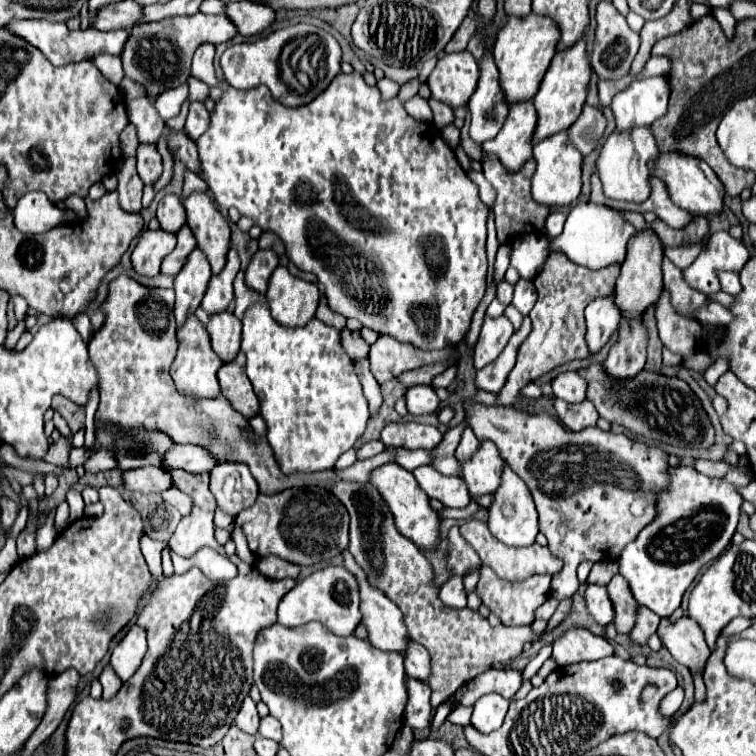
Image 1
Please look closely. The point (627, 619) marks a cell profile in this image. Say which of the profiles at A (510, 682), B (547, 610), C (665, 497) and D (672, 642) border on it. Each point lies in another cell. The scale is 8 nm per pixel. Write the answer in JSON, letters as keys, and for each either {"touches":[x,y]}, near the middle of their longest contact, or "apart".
{"A":"apart","B":"apart","C":{"touches":[629,587]},"D":"apart"}

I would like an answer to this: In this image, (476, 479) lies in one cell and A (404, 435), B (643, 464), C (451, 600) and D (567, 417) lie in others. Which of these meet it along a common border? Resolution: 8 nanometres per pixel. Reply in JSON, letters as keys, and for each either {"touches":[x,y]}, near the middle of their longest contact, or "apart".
{"A":"apart","B":{"touches":[497,448]},"C":"apart","D":"apart"}

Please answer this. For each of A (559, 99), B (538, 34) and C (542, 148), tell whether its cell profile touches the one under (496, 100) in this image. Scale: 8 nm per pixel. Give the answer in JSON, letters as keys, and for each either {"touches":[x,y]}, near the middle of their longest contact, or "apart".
{"A":"apart","B":{"touches":[498,78]},"C":"apart"}

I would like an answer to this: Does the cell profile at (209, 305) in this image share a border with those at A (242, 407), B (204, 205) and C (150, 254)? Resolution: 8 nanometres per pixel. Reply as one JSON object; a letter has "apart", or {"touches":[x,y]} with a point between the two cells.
{"A":"apart","B":{"touches":[224,263]},"C":"apart"}

